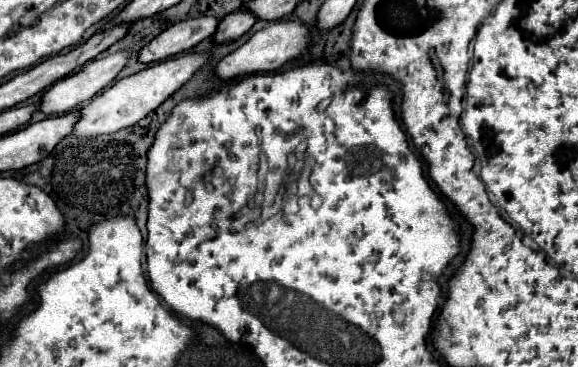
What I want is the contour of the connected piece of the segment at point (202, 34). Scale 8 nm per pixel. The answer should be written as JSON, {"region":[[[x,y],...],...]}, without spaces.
{"region":[[[215,16],[187,18],[183,22],[171,24],[139,52],[139,60],[145,64],[153,64],[171,58],[175,54],[183,54],[193,46],[197,46],[201,40],[213,36],[217,26],[219,20]]]}

